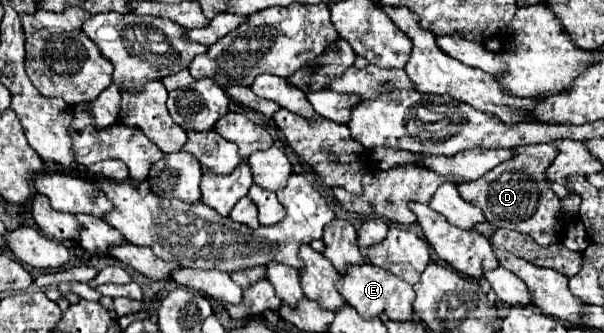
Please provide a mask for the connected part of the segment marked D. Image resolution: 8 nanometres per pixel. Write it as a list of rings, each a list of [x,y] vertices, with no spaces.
[[[554,143],[534,145],[534,147],[516,147],[510,159],[506,159],[486,175],[482,175],[482,179],[460,183],[458,193],[468,203],[474,203],[476,207],[480,207],[486,219],[494,227],[514,229],[518,233],[530,235],[540,245],[550,245],[560,239],[560,233],[558,233],[560,227],[556,227],[556,219],[560,215],[560,201],[554,195],[554,191],[550,191],[550,187],[546,185],[544,171],[554,161],[556,153],[558,151]]]

